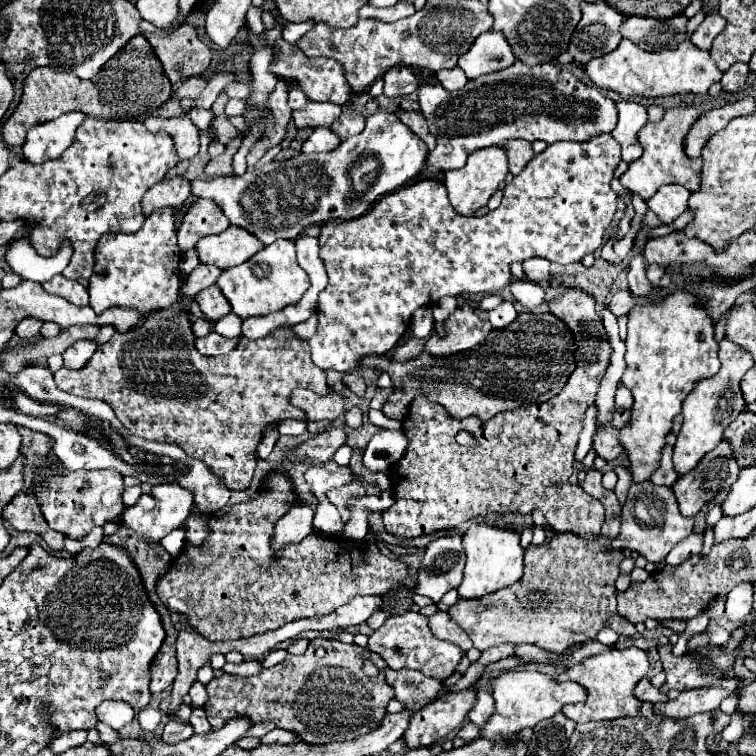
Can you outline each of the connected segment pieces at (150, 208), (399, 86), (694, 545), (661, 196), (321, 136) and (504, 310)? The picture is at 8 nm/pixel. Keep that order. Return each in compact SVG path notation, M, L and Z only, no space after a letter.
M174 177L174 179L168 179L168 181L160 181L142 199L144 217L148 217L154 211L164 209L164 207L180 209L182 203L188 197L190 197L190 183L188 183L188 179Z
M392 67L384 73L384 95L390 99L408 97L418 89L418 79L410 67Z
M694 531L688 539L680 541L680 543L668 553L666 563L678 565L680 561L686 561L688 557L692 557L692 555L696 555L696 553L702 551L702 543L704 543L704 533L696 533L696 531Z
M664 185L646 203L664 225L672 225L684 211L688 211L688 199L690 199L690 191L686 187Z
M316 127L314 133L304 141L302 151L314 153L314 151L332 151L340 145L338 135L330 127Z
M502 301L496 309L492 309L492 311L488 313L488 319L490 319L490 323L492 323L494 329L504 329L504 327L508 327L516 317L518 317L518 313L516 313L512 301Z

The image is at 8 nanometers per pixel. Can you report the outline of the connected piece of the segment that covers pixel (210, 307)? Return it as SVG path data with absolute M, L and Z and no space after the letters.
M216 285L200 291L194 299L198 301L202 313L204 313L210 321L218 321L218 319L224 317L226 313L230 313L230 303L226 301L226 297L222 295L222 291L220 291Z

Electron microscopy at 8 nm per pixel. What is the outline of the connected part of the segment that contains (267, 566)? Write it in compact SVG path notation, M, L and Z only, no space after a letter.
M274 471L268 475L264 489L258 497L234 505L228 515L208 519L210 533L200 547L184 543L178 557L170 561L170 569L156 583L160 601L176 613L188 615L190 625L210 641L234 641L252 637L270 629L282 627L286 621L302 617L322 617L348 603L356 595L386 595L394 591L408 577L408 563L404 559L390 559L376 547L374 533L370 531L364 543L352 543L344 537L312 533L300 543L290 543L276 555L272 549L274 523L288 513L296 501L294 485L288 475Z

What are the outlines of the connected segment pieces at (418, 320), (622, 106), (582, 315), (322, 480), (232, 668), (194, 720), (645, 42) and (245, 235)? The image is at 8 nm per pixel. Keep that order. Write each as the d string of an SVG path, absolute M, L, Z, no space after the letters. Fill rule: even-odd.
M424 307L420 311L416 311L416 315L412 317L412 333L416 337L428 337L434 329L434 317L432 317L432 309Z
M620 101L616 103L616 107L618 107L618 125L612 131L612 137L622 147L622 159L626 163L632 163L642 155L640 145L636 143L636 137L644 127L644 123L648 121L646 107L634 101Z
M566 287L562 295L548 303L548 307L552 315L566 323L566 327L572 331L576 339L576 369L570 375L566 387L546 403L536 403L528 409L518 407L512 411L504 411L484 423L476 417L454 419L440 403L430 401L426 395L418 395L410 405L408 417L404 419L404 433L410 439L408 451L400 459L400 463L396 463L396 467L392 467L390 471L390 479L394 481L392 487L396 505L384 511L386 531L398 537L418 537L442 529L460 527L460 523L486 513L532 513L538 507L542 509L548 525L554 531L576 531L584 535L584 539L596 539L600 535L600 527L604 523L604 505L592 495L584 493L582 487L572 485L570 475L574 473L572 463L578 435L584 427L584 413L596 401L600 381L610 365L612 347L606 337L602 319L596 313L596 301L590 293ZM588 309L594 309L594 319L590 319ZM460 429L474 433L478 439L478 449L470 449L468 455L460 455L460 445L454 441Z
M310 465L310 469L306 471L306 483L310 485L310 489L314 491L314 495L320 499L320 495L326 495L326 491L334 489L334 487L342 487L344 483L348 483L348 473L340 471L340 473L330 473L324 469L324 465Z
M246 659L246 661L238 663L238 665L234 665L234 663L226 663L226 665L224 665L224 671L226 671L226 673L244 675L244 677L258 675L258 673L262 673L262 669L264 669L264 665L262 665L258 659Z
M203 707L193 708L189 723L194 728L195 734L207 733L211 730Z
M634 15L622 23L620 33L644 51L668 51L688 39L686 25L686 15L676 15L670 19Z
M230 225L224 233L200 239L200 245L196 245L200 263L216 265L220 269L228 269L248 261L262 247L264 243L260 239L234 225Z

